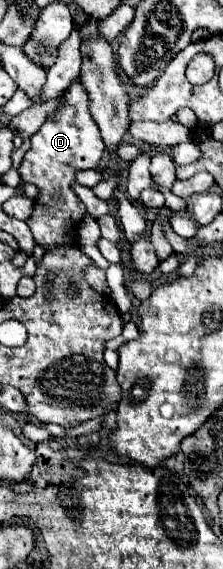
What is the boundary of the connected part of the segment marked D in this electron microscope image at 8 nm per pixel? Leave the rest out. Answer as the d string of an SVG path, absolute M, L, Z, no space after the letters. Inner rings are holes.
M75 82L63 94L59 110L51 112L43 126L31 136L31 150L23 156L19 168L23 182L39 186L39 200L35 202L35 210L27 224L35 236L35 242L45 246L45 250L49 250L55 244L73 242L69 238L71 234L67 232L67 228L79 226L81 216L85 212L85 204L71 190L71 184L75 182L75 172L96 169L104 151L105 144L97 130L97 124L89 114L89 94L81 86L81 82Z

